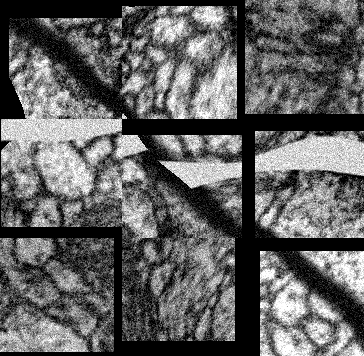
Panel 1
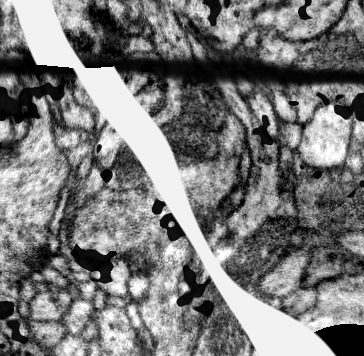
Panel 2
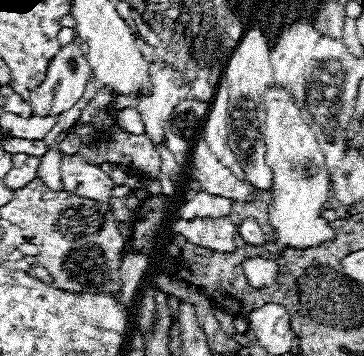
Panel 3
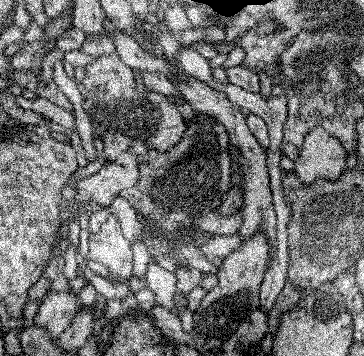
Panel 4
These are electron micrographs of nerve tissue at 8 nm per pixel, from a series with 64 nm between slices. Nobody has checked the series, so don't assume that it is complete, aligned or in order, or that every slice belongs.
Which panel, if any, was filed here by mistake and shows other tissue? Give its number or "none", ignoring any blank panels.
3

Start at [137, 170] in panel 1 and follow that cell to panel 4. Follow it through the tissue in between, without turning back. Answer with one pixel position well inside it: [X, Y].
[257, 126]

